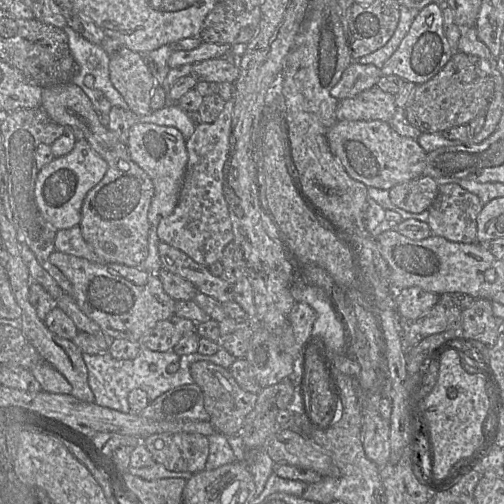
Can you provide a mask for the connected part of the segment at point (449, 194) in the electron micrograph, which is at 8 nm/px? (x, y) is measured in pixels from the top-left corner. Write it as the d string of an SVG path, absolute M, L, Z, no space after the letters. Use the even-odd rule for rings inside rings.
M457 184L441 185L428 209L427 224L434 236L451 242L475 243L477 216L482 208L483 204L477 195Z

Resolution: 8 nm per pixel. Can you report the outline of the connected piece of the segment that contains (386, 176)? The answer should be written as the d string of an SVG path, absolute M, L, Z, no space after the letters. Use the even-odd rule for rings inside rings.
M336 121L326 137L331 153L348 175L367 187L389 190L422 176L426 167L427 152L418 142L399 135L384 121Z

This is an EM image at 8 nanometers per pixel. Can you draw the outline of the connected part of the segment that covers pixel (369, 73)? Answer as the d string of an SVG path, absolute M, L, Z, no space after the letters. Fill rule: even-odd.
M353 61L331 89L330 94L339 101L352 98L377 85L381 77L381 71L375 65L361 65Z

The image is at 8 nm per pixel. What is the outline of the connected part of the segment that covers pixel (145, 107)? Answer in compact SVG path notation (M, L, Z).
M123 47L110 57L110 80L129 109L139 117L153 112L150 100L157 87L144 55Z

